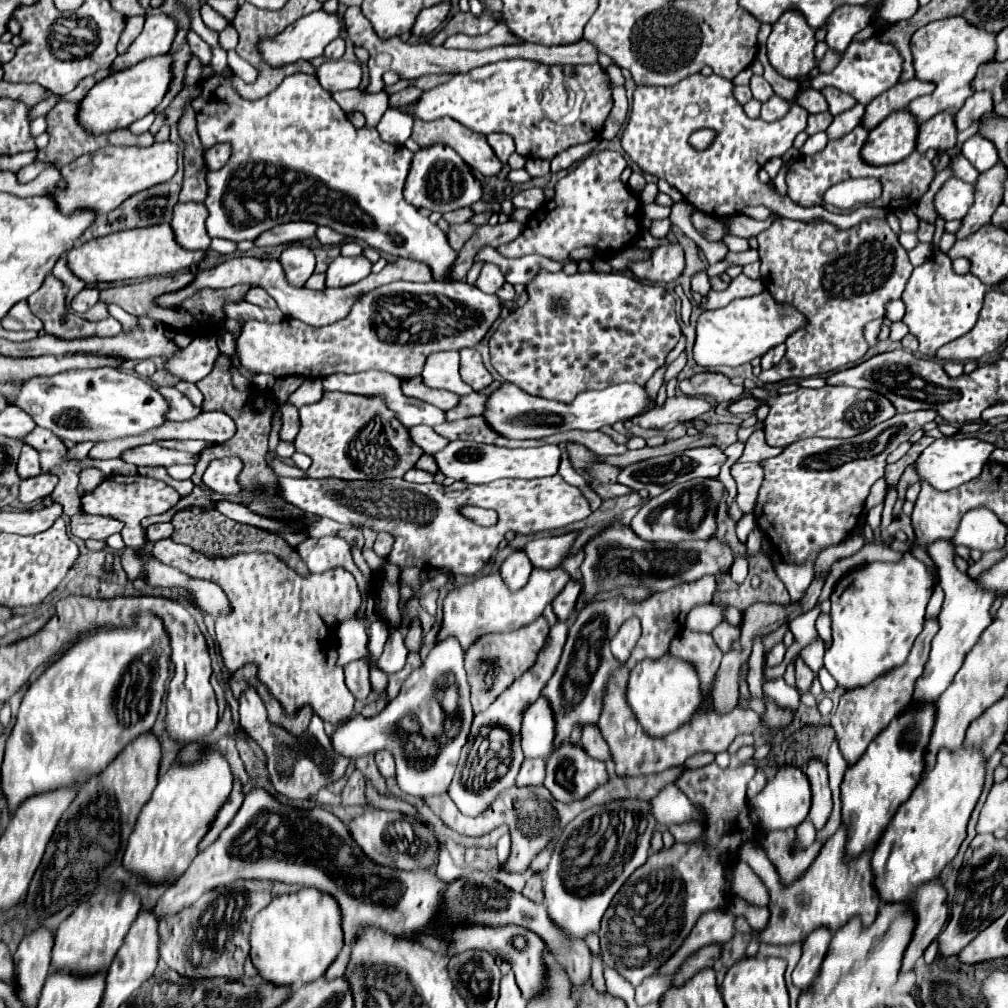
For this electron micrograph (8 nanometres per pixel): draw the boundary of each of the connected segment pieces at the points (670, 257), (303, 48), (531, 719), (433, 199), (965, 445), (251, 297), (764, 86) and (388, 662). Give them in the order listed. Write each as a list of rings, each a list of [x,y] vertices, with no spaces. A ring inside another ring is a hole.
[[[662,244],[646,262],[630,264],[630,270],[640,280],[676,282],[684,272],[684,252],[680,244]]]
[[[314,10],[312,14],[306,14],[304,18],[296,20],[294,24],[288,26],[288,30],[284,30],[282,34],[274,36],[274,38],[266,38],[260,42],[260,52],[264,56],[264,60],[270,66],[282,66],[288,62],[296,62],[296,60],[312,60],[316,56],[322,56],[324,48],[340,36],[340,30],[346,30],[344,26],[344,16],[338,12],[326,12],[326,10]]]
[[[540,696],[522,720],[522,750],[526,758],[546,758],[556,738],[556,718],[548,706],[548,698]]]
[[[436,144],[422,148],[414,154],[412,168],[404,186],[404,200],[416,208],[428,208],[432,212],[450,212],[472,206],[482,198],[482,186],[468,168],[468,164],[448,146]]]
[[[942,436],[938,440],[934,440],[914,462],[916,474],[920,476],[922,482],[932,484],[932,488],[936,490],[952,490],[958,488],[960,484],[970,482],[972,478],[980,476],[982,468],[988,464],[990,454],[994,450],[994,444],[980,440],[976,436]]]
[[[260,286],[258,288],[250,288],[248,294],[244,296],[244,300],[256,304],[256,306],[264,306],[264,308],[276,308],[276,300],[268,296],[266,290],[262,290]]]
[[[758,74],[752,76],[752,80],[750,80],[750,88],[752,88],[754,98],[760,100],[760,102],[766,102],[766,100],[774,94],[774,92],[772,92],[772,86],[770,86],[762,76],[758,76]]]
[[[390,634],[388,636],[388,642],[384,646],[384,654],[380,656],[378,660],[378,666],[388,672],[388,674],[394,674],[398,672],[404,662],[406,662],[406,656],[408,656],[408,648],[404,644],[404,638],[402,634]]]

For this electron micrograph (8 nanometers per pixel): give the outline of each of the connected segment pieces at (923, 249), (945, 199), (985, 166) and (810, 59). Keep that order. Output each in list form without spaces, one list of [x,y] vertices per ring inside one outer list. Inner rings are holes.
[[[918,244],[914,250],[910,250],[910,252],[908,252],[908,256],[910,256],[912,266],[920,266],[920,264],[924,264],[924,262],[932,256],[930,244]]]
[[[952,176],[936,194],[934,206],[944,220],[962,220],[972,206],[972,198],[972,184],[960,182],[960,178]]]
[[[974,134],[970,136],[964,144],[962,144],[962,154],[964,158],[968,158],[972,162],[972,166],[980,172],[990,170],[994,164],[998,164],[1000,158],[996,158],[996,146],[992,146],[992,142],[988,142],[988,138],[984,138],[982,134]]]
[[[788,10],[788,14],[782,14],[774,22],[766,46],[770,64],[784,78],[796,80],[798,76],[810,74],[810,70],[816,66],[814,30],[796,10]]]

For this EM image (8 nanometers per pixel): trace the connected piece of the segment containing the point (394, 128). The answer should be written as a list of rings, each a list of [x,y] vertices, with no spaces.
[[[388,108],[386,114],[382,116],[382,122],[378,123],[376,129],[384,142],[396,146],[404,146],[404,142],[412,134],[412,124],[414,124],[412,116],[400,112],[400,110]]]

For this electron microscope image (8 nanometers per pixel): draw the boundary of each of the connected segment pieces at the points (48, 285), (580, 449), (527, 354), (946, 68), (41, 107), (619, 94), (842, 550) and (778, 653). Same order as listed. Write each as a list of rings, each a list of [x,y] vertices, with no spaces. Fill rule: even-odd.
[[[54,276],[42,282],[40,290],[36,290],[28,298],[30,310],[44,322],[44,330],[48,334],[56,334],[62,338],[84,338],[84,336],[114,336],[122,330],[122,324],[108,316],[100,322],[88,322],[66,308],[64,284]]]
[[[568,442],[566,450],[572,468],[586,480],[588,486],[616,484],[616,474],[620,474],[618,466],[596,460],[596,454],[590,448],[576,442]]]
[[[540,272],[528,286],[526,286],[530,300],[516,308],[500,326],[498,330],[492,334],[490,338],[490,356],[492,356],[492,366],[496,368],[496,372],[506,380],[512,382],[516,386],[520,386],[522,390],[526,390],[528,394],[536,394],[540,398],[550,398],[550,400],[560,400],[560,402],[570,402],[572,398],[576,398],[576,394],[584,392],[584,390],[604,390],[608,386],[614,384],[622,384],[622,382],[636,382],[636,384],[646,384],[650,380],[650,376],[656,372],[656,368],[660,368],[668,356],[668,352],[676,346],[678,338],[680,338],[680,326],[676,320],[676,310],[674,310],[674,298],[672,294],[668,294],[662,286],[658,284],[644,284],[638,282],[636,278],[630,278],[622,272],[610,272],[610,274],[600,274],[600,272],[576,272],[576,274],[564,274],[560,272]]]
[[[954,16],[954,18],[930,22],[924,28],[920,28],[912,36],[910,50],[914,58],[916,78],[922,82],[932,82],[936,86],[930,96],[916,98],[912,104],[908,104],[908,112],[916,118],[918,124],[924,124],[938,112],[944,112],[944,110],[956,112],[964,106],[964,100],[972,94],[970,82],[976,76],[978,66],[994,58],[996,42],[994,42],[994,36],[988,34],[986,30],[980,30],[968,24],[964,18]],[[924,34],[928,34],[928,38],[924,38]]]
[[[56,95],[50,96],[46,100],[43,100],[36,104],[30,111],[30,119],[33,119],[46,115],[58,102],[59,98]]]
[[[612,86],[612,96],[614,96],[614,108],[604,124],[604,130],[601,130],[602,139],[612,140],[624,126],[626,116],[628,116],[628,100],[626,100],[626,90]]]
[[[860,529],[859,536],[851,538],[848,542],[832,545],[822,550],[822,552],[818,554],[814,564],[814,578],[827,575],[834,562],[854,555],[863,547],[864,543],[865,537],[863,529]]]
[[[780,642],[776,644],[772,650],[770,650],[770,660],[766,660],[768,666],[778,666],[782,660],[784,660],[784,654],[786,654],[786,646]]]

